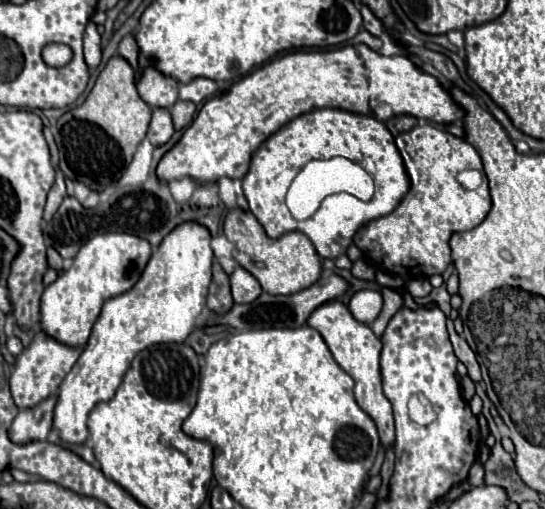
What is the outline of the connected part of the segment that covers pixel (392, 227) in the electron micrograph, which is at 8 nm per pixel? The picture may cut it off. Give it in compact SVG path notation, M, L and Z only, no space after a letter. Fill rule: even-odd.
M416 125L400 133L396 141L410 179L410 191L390 215L366 223L354 235L354 245L376 269L394 273L402 279L432 277L444 273L450 265L450 235L474 229L490 211L488 181L474 191L464 189L456 181L456 175L464 169L482 171L482 160L468 141L440 127Z

